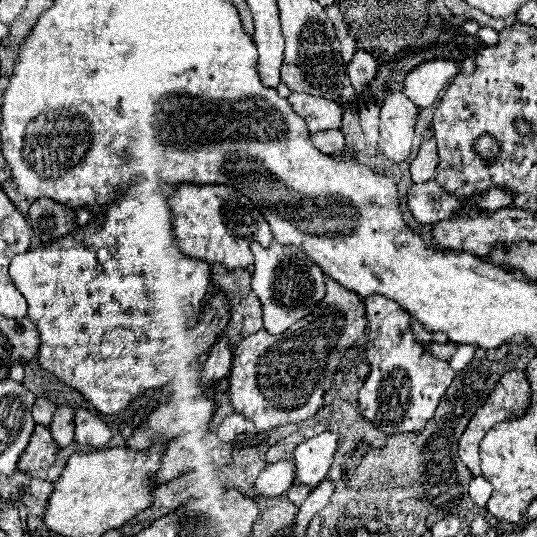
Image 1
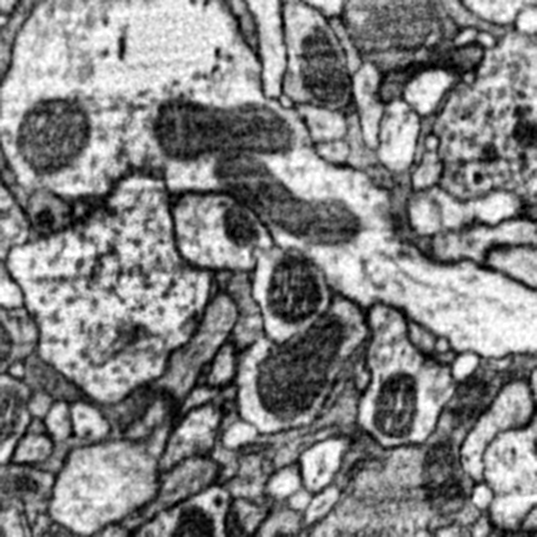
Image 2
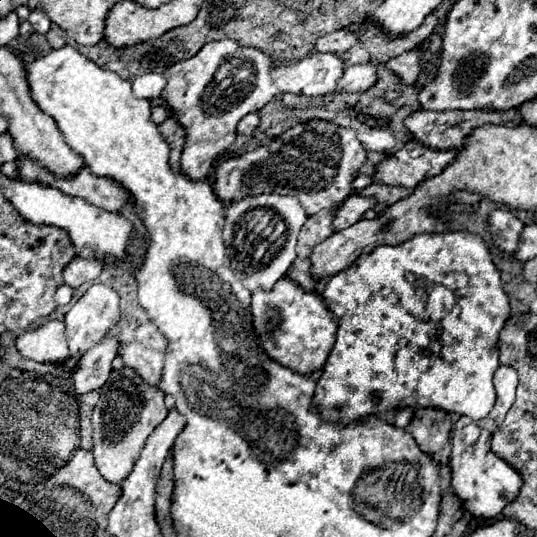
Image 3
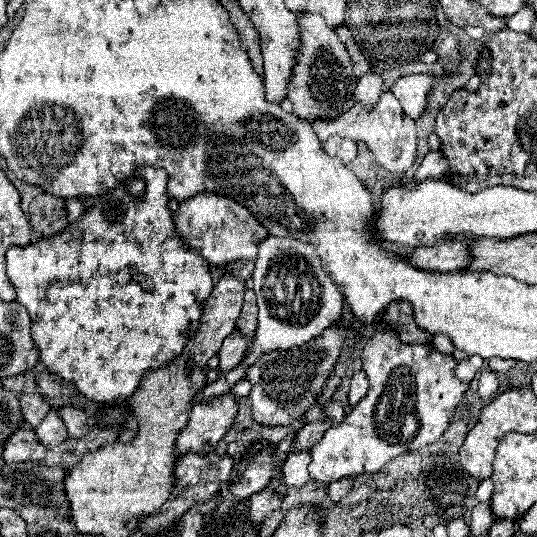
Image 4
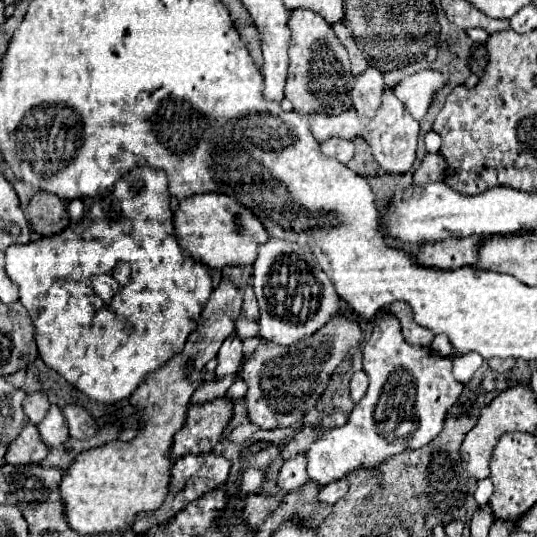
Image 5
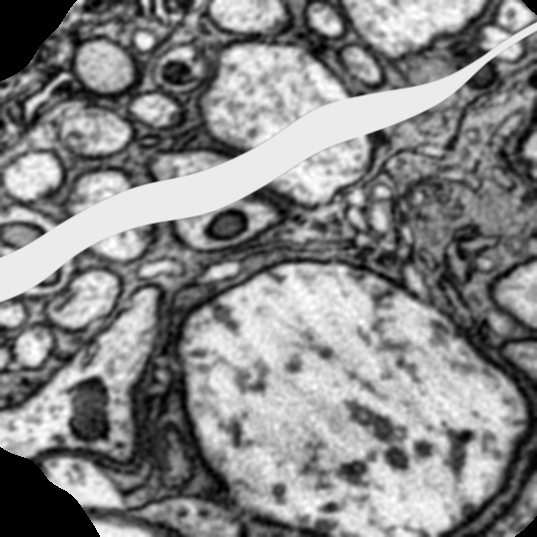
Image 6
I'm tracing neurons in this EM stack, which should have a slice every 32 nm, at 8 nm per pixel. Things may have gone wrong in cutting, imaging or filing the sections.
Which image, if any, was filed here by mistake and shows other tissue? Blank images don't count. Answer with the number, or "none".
6

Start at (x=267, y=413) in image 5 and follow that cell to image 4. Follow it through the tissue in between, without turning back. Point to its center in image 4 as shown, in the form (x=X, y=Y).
(x=284, y=384)

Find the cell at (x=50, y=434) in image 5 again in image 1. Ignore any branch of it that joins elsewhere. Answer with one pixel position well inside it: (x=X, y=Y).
(x=63, y=431)

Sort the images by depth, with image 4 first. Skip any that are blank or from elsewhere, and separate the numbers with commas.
4, 5, 3, 2, 1

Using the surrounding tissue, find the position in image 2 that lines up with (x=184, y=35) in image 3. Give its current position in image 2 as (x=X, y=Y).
(x=460, y=427)

